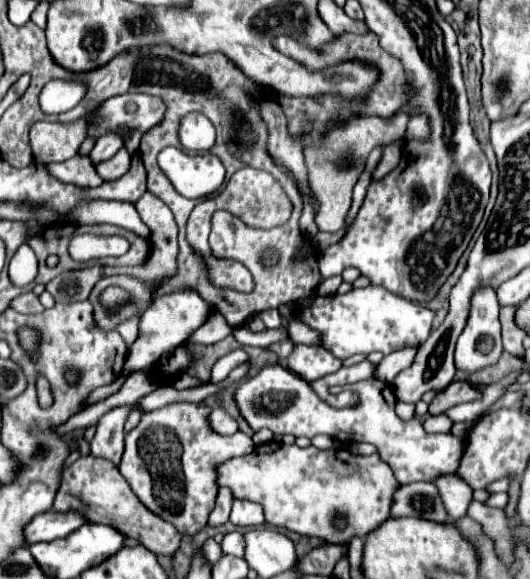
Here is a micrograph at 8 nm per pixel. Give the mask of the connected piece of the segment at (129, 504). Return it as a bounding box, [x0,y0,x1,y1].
[53,455,181,555]

